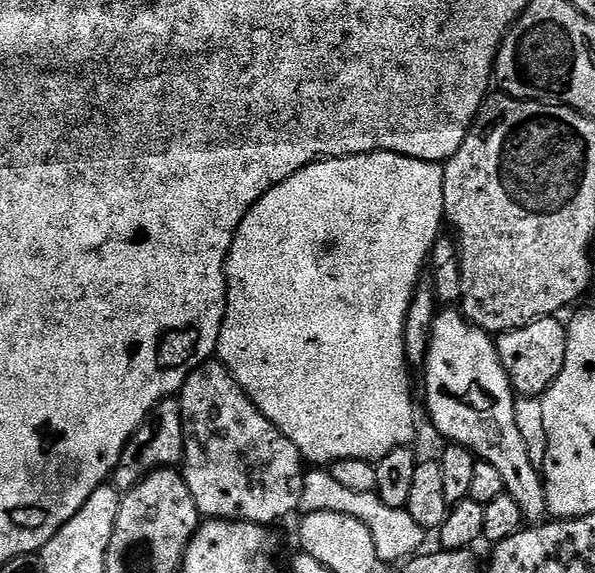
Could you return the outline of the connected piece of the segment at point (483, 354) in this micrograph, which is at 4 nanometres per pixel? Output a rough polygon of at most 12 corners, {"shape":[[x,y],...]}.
{"shape":[[438,310],[423,368],[433,427],[495,465],[526,524],[545,481],[515,425],[494,336]]}

